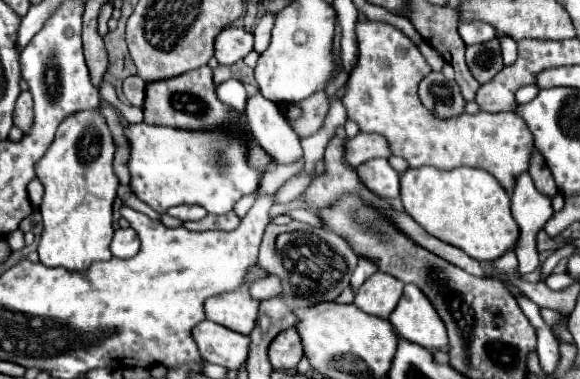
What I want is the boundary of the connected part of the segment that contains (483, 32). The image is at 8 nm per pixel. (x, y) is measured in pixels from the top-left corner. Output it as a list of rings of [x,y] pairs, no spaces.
[[[460,23],[458,33],[466,45],[478,45],[496,39],[496,31],[490,29],[490,25],[478,25],[478,23]]]

